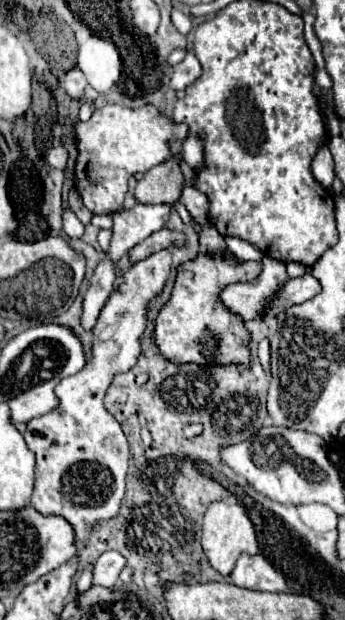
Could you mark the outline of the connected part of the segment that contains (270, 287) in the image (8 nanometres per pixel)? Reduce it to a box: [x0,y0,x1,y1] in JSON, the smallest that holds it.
[220,256,288,322]

